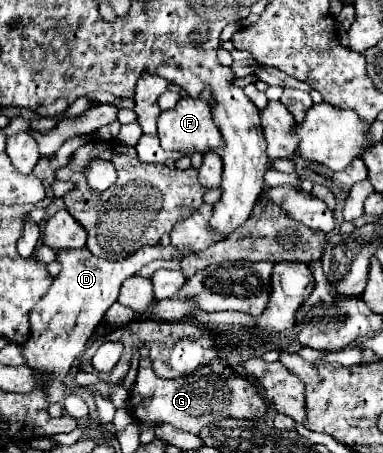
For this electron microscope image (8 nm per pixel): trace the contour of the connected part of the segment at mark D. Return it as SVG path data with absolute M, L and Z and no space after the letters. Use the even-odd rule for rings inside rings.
M143 246L131 258L125 258L121 262L95 258L87 248L55 254L63 270L57 278L53 278L49 292L35 304L31 312L31 338L23 348L23 356L27 360L27 366L41 372L43 378L65 382L71 364L75 360L81 360L81 352L87 348L87 340L101 324L103 314L111 304L117 302L119 286L123 284L123 280L137 274L153 260L173 260L177 252L173 252L173 246Z

